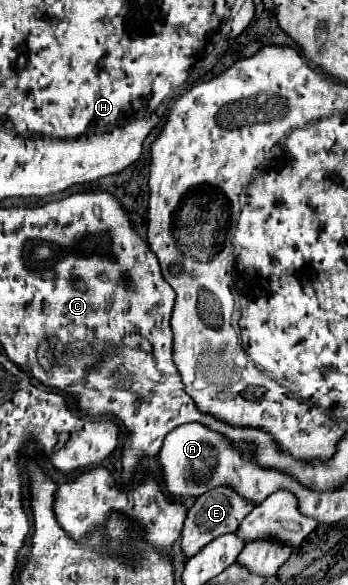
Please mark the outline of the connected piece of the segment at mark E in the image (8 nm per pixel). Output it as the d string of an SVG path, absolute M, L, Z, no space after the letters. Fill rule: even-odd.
M220 486L220 488L214 488L212 492L206 492L206 494L198 496L194 506L188 510L188 518L186 518L184 530L182 530L182 550L184 550L184 554L194 556L194 554L198 554L198 550L202 550L214 538L238 530L240 522L254 510L254 506L256 506L254 502L246 500L244 496L240 496L236 490L232 490L228 486Z

